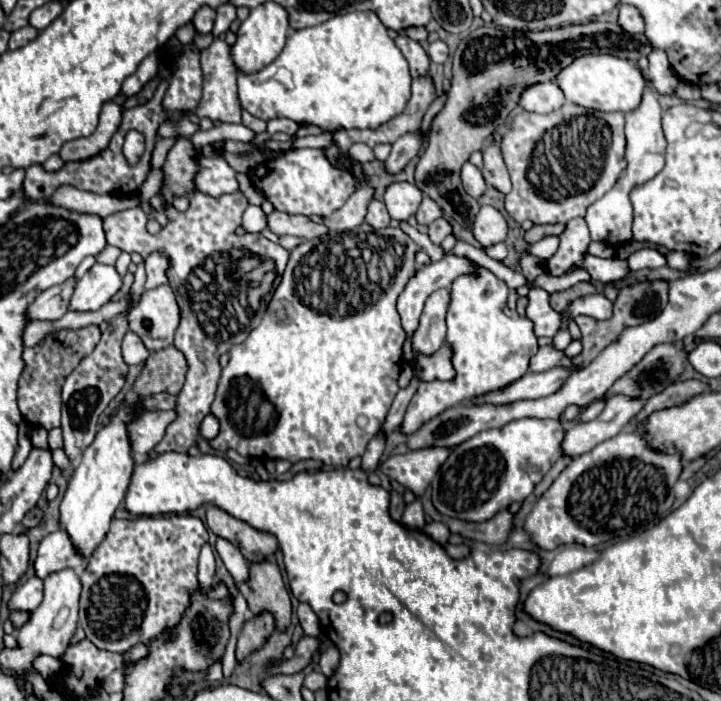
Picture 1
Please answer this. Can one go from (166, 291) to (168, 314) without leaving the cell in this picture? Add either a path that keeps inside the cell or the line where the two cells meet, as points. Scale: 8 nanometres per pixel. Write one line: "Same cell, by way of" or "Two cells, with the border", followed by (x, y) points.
Same cell, by way of (167, 303)

